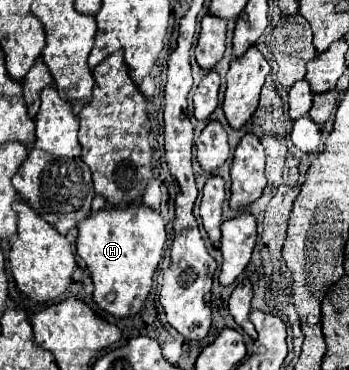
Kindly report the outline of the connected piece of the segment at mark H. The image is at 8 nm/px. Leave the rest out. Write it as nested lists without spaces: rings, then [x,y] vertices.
[[[128,205],[124,209],[102,209],[90,213],[78,225],[76,251],[86,263],[94,283],[94,303],[116,319],[130,319],[144,309],[144,301],[152,289],[154,271],[162,259],[166,245],[166,225],[158,211],[144,205]]]

